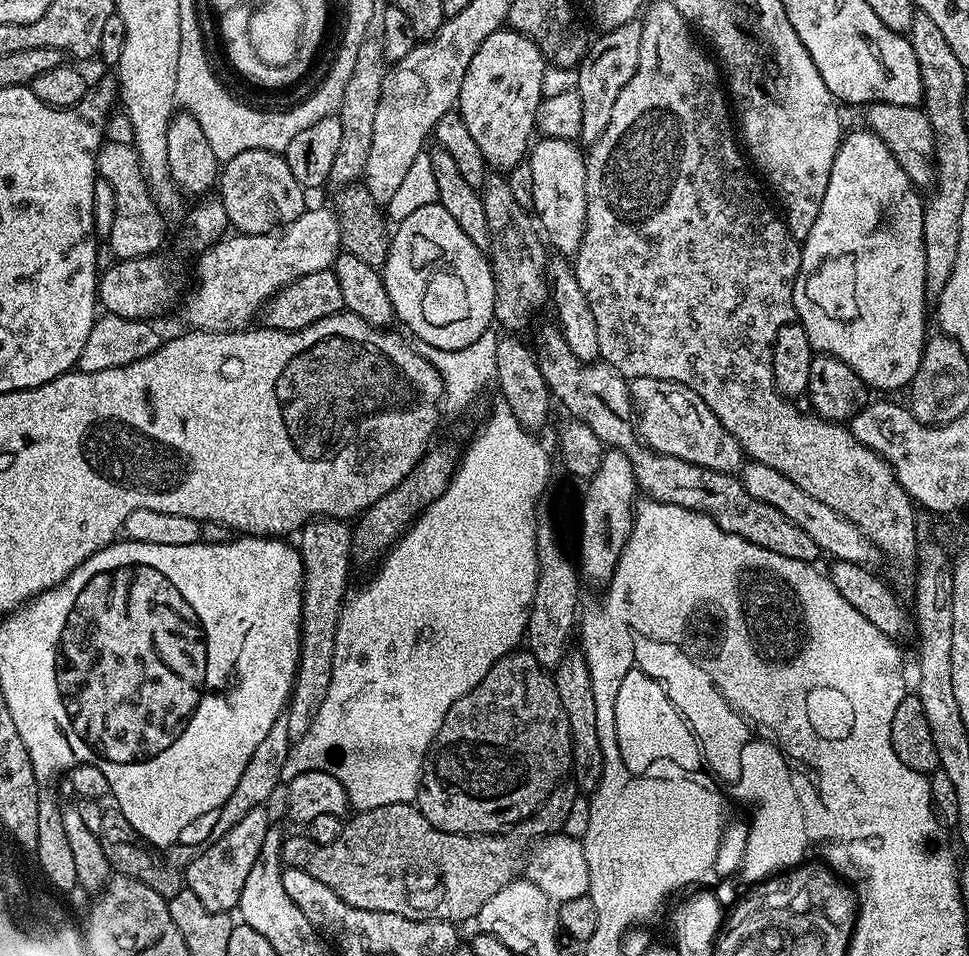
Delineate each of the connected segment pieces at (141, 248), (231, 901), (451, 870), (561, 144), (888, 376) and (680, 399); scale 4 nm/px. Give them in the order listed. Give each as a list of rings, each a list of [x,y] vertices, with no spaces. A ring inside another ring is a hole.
[[[113,140],[101,144],[96,151],[96,170],[99,179],[110,182],[110,190],[114,190],[114,226],[106,237],[113,257],[116,260],[133,260],[159,253],[164,244],[165,213],[152,197],[135,147]]]
[[[267,807],[255,808],[242,818],[226,834],[216,836],[213,844],[203,852],[197,851],[196,856],[183,869],[183,879],[186,888],[198,896],[206,909],[214,912],[231,913],[242,898],[242,886],[246,880],[254,860],[258,857],[262,842],[265,841],[266,832],[270,825]]]
[[[561,782],[530,818],[513,824],[503,834],[486,836],[463,836],[438,830],[426,822],[415,803],[378,806],[365,812],[357,811],[356,817],[353,815],[345,823],[337,841],[329,844],[314,842],[307,834],[289,835],[282,846],[281,858],[287,867],[306,870],[310,878],[318,878],[318,882],[330,886],[342,902],[358,906],[358,910],[378,910],[411,920],[448,920],[460,926],[463,920],[475,921],[478,910],[486,906],[487,900],[498,894],[502,886],[517,879],[526,853],[537,840],[549,834],[563,833],[563,824],[577,795],[575,783]]]
[[[540,138],[531,145],[526,163],[533,174],[533,184],[540,184],[544,192],[544,204],[539,211],[544,216],[542,232],[547,243],[557,248],[564,258],[575,257],[586,228],[586,163],[585,153],[576,149],[570,140]],[[552,243],[552,244],[551,244]]]
[[[861,130],[852,132],[843,137],[840,149],[836,152],[834,162],[830,166],[830,182],[826,182],[826,198],[822,198],[822,210],[818,210],[818,218],[814,221],[810,234],[802,241],[800,250],[800,269],[794,286],[794,306],[796,307],[795,319],[806,330],[806,338],[810,338],[810,346],[820,354],[827,354],[846,362],[858,378],[868,385],[869,389],[881,388],[881,393],[892,394],[895,388],[907,389],[912,383],[914,374],[918,374],[918,362],[922,362],[922,350],[926,333],[930,324],[930,302],[926,298],[926,252],[922,246],[922,214],[923,201],[921,193],[915,184],[898,166],[894,154],[882,138],[878,138],[873,132]]]
[[[638,378],[631,381],[630,387],[636,435],[653,452],[661,456],[680,458],[687,464],[696,464],[698,467],[709,468],[714,472],[736,474],[741,471],[746,460],[744,449],[734,438],[734,434],[730,434],[730,430],[726,430],[726,426],[718,422],[714,410],[710,410],[710,406],[706,406],[706,402],[702,402],[702,398],[694,394],[694,390],[662,378]]]

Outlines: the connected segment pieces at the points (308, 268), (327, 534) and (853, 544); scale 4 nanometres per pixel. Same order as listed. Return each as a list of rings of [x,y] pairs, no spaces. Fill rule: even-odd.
[[[328,206],[309,207],[279,235],[229,235],[199,253],[200,265],[196,272],[200,275],[200,285],[188,300],[188,320],[192,323],[189,325],[205,332],[236,332],[236,324],[242,328],[250,324],[251,316],[258,312],[257,301],[268,300],[285,285],[301,280],[306,274],[332,268],[341,251],[339,222]]]
[[[332,517],[310,520],[301,529],[298,539],[304,570],[300,658],[295,686],[284,718],[287,722],[287,736],[293,743],[300,741],[309,732],[330,686],[337,624],[346,600],[344,594],[350,572],[350,554],[353,555],[354,552],[354,534],[351,527],[345,521]]]
[[[748,462],[742,468],[742,483],[746,491],[758,502],[766,502],[766,506],[774,506],[774,510],[790,518],[798,530],[802,530],[819,546],[821,553],[827,554],[832,560],[842,562],[854,562],[865,566],[875,565],[878,559],[876,547],[862,534],[862,530],[854,522],[842,518],[838,510],[830,510],[823,502],[818,502],[818,498],[810,498],[806,490],[794,486],[786,474],[778,474],[774,466],[766,466],[755,462]]]

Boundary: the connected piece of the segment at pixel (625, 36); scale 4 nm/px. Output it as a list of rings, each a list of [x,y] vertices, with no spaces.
[[[639,19],[607,29],[597,40],[595,37],[591,41],[588,55],[578,65],[575,88],[575,92],[582,98],[582,130],[579,139],[585,140],[585,145],[591,146],[598,138],[602,138],[602,130],[606,130],[606,125],[610,122],[610,113],[614,111],[614,102],[618,102],[618,94],[622,94],[622,86],[626,86],[626,82],[634,78],[634,70],[638,70],[638,50],[642,50],[642,23]]]

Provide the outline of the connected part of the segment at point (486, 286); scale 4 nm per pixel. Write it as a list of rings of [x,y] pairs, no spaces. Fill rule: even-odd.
[[[437,202],[414,210],[410,218],[399,221],[391,233],[391,248],[382,267],[386,294],[390,294],[392,310],[397,321],[401,320],[416,340],[426,342],[438,350],[462,350],[482,334],[493,327],[496,315],[496,297],[492,266],[480,268],[480,260],[468,260],[468,242],[466,234],[458,222],[444,216],[444,208]]]

